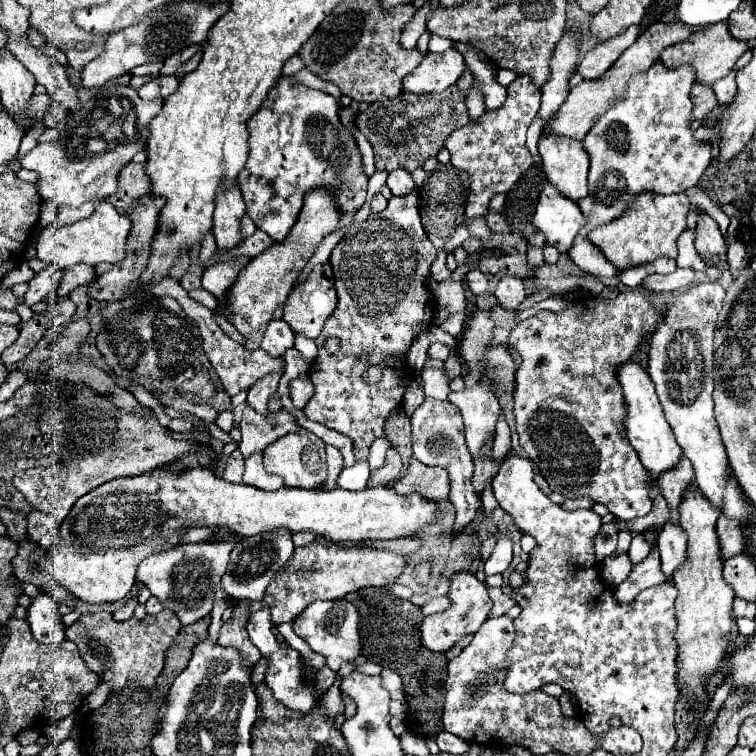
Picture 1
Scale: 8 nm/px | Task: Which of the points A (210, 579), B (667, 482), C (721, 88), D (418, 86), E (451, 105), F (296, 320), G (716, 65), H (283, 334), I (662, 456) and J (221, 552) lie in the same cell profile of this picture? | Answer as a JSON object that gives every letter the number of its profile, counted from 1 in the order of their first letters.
{"A":1,"B":2,"C":3,"D":4,"E":5,"F":6,"G":7,"H":8,"I":9,"J":1}

